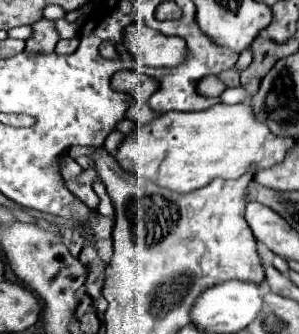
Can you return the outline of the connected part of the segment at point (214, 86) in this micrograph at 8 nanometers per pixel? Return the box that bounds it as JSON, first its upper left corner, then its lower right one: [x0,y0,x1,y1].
[197,75,225,97]

